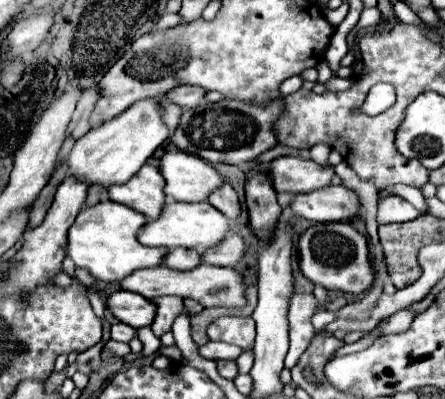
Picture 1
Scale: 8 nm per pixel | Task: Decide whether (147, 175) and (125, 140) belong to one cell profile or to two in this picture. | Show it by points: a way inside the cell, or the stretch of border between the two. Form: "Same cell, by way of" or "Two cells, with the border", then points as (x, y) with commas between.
Two cells, with the border (107, 193), (107, 189), (111, 185), (125, 184), (146, 163)

